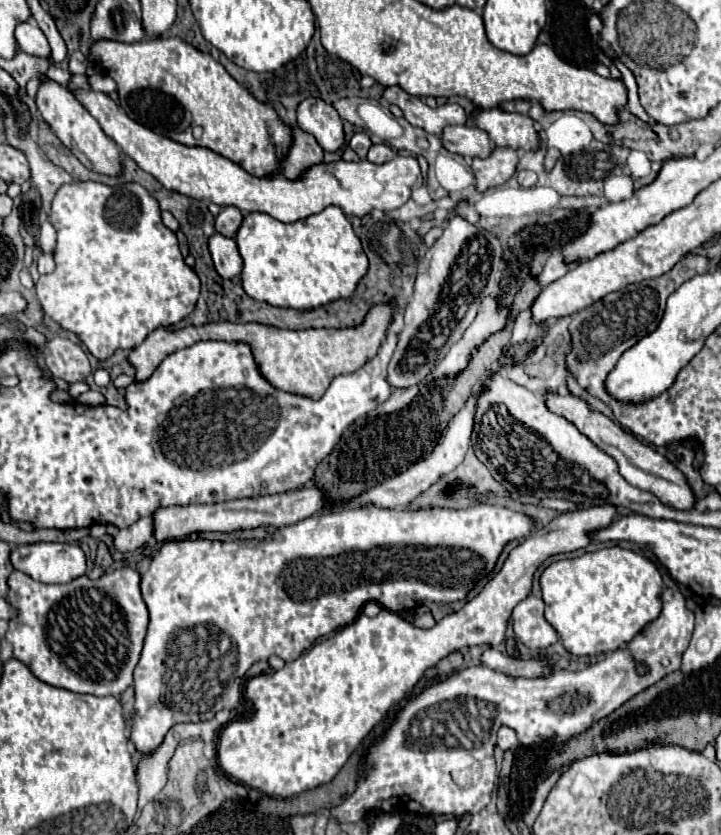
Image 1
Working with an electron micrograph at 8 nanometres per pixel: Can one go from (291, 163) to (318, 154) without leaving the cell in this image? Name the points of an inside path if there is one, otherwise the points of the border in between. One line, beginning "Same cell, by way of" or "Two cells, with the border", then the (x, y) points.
Same cell, by way of (305, 160)

